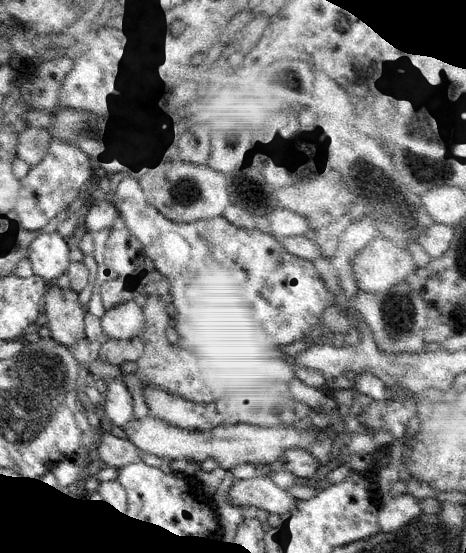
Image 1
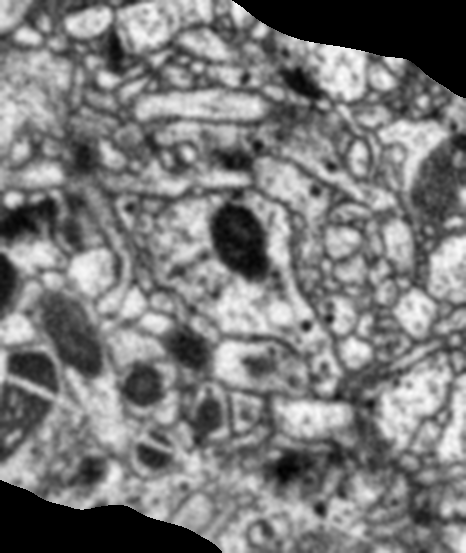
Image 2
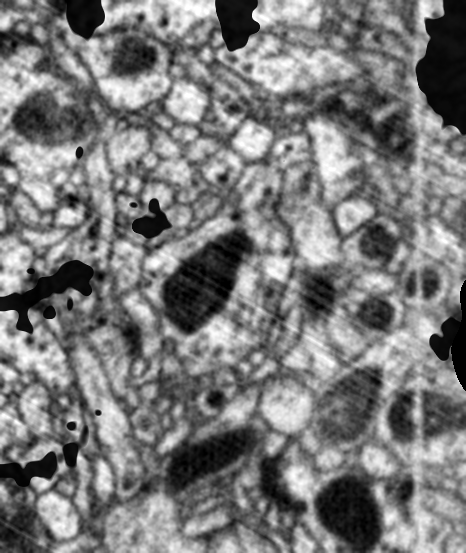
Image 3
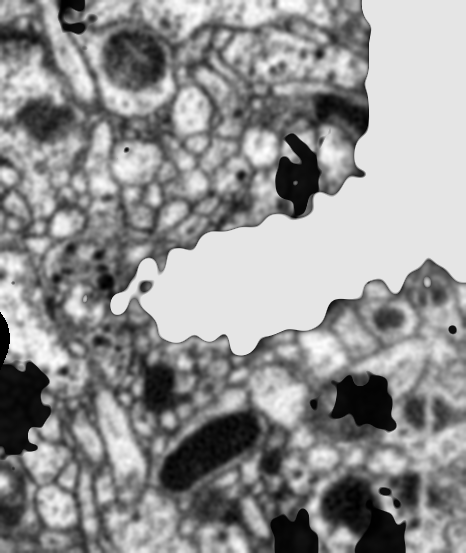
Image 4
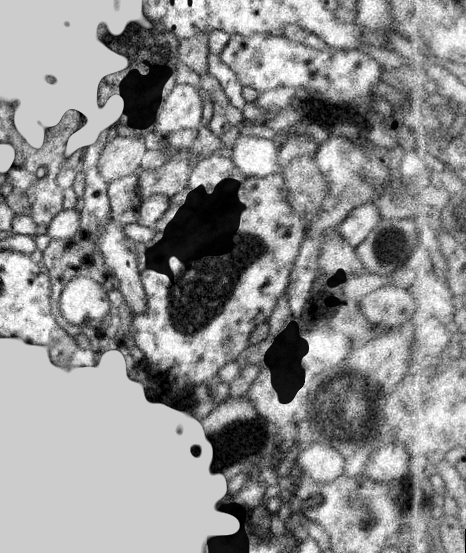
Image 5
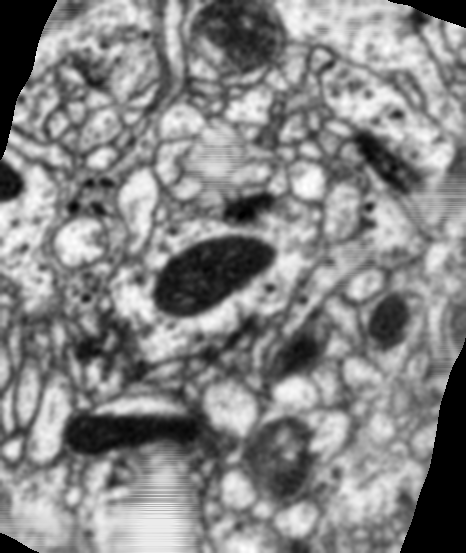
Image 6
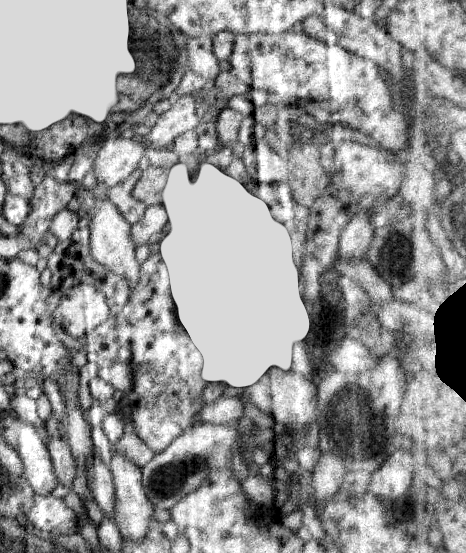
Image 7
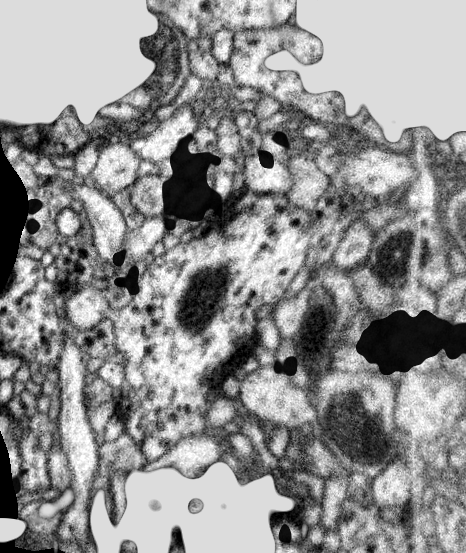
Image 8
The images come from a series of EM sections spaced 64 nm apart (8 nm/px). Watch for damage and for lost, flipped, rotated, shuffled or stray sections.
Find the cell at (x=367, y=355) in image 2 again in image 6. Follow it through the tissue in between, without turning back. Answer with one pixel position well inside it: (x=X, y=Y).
(x=309, y=181)

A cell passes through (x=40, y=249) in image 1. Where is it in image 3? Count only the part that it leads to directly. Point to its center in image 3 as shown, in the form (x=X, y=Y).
(x=187, y=102)

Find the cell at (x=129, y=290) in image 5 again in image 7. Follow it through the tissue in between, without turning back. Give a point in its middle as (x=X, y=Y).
(x=110, y=234)

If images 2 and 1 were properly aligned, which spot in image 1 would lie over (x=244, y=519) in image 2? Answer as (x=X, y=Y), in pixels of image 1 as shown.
(x=193, y=40)

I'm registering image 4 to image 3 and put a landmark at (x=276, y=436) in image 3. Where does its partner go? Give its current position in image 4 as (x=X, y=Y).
(x=269, y=429)

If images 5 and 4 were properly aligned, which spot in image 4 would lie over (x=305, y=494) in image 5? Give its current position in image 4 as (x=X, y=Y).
(x=299, y=489)

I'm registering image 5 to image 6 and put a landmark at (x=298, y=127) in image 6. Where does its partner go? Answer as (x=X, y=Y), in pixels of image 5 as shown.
(x=227, y=114)

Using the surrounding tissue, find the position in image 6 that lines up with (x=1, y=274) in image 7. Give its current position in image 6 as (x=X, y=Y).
(x=23, y=178)

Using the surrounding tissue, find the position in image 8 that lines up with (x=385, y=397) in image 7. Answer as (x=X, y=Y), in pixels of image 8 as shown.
(x=376, y=396)

